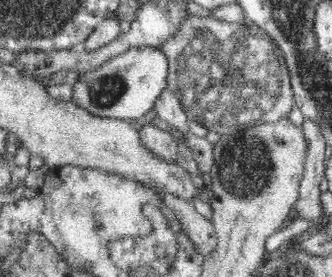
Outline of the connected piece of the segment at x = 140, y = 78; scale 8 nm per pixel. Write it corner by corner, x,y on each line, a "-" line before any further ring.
132,45
90,72
71,78
74,102
98,117
133,121
146,115
168,89
169,61
161,47

